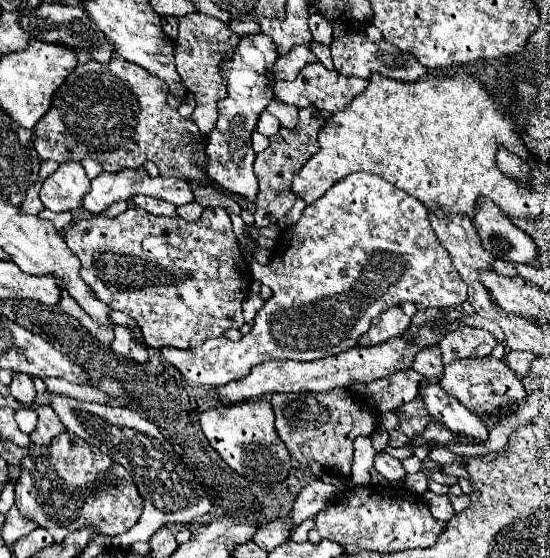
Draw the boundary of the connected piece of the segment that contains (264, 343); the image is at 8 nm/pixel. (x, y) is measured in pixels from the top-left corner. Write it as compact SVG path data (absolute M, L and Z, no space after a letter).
M353 172L347 178L341 178L317 202L309 204L299 222L283 230L269 264L261 266L253 262L251 274L261 284L267 284L273 290L273 296L257 312L249 334L239 342L219 336L205 340L201 346L191 350L159 350L161 358L175 366L187 382L223 386L225 382L245 378L251 366L267 362L269 358L311 362L341 354L355 348L361 334L369 330L371 320L393 306L413 302L423 304L425 308L457 308L467 300L467 284L459 278L457 270L451 266L447 250L433 234L425 206L405 190L399 190L387 180L367 172Z

